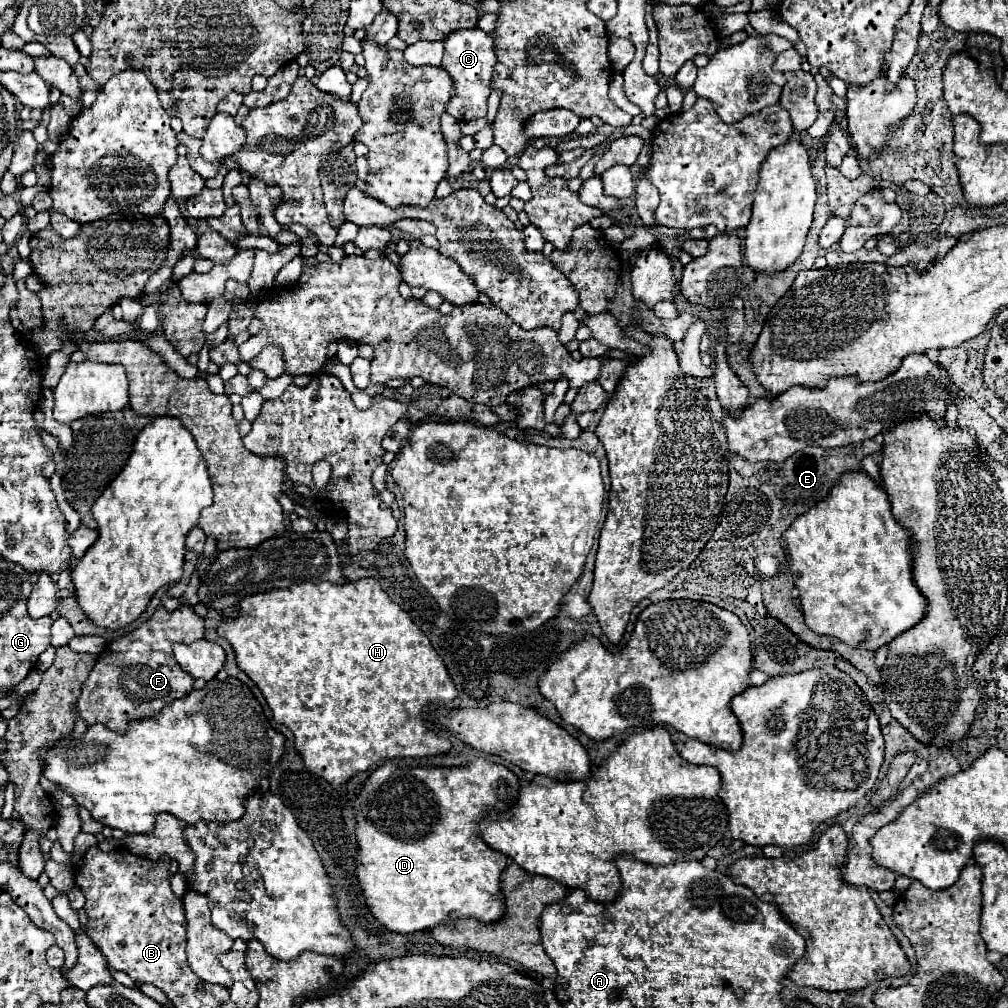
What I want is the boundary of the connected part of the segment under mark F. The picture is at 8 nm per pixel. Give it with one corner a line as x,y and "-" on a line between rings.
179,606
177,612
155,612
145,624
99,654
95,668
83,682
77,702
81,718
89,726
101,722
115,732
125,732
129,722
149,718
169,702
187,696
189,690
193,690
193,678
177,666
173,644
195,642
199,638
203,638
203,618
199,618
191,606

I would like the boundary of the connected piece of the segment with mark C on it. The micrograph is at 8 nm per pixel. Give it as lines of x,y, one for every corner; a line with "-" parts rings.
471,28
463,32
451,32
447,40
443,40
445,54
441,60
441,68
449,72
455,84
455,96
447,104
447,114
455,116
457,120
473,120
487,114
487,96
489,96
489,82
495,66
495,52
493,52
493,36
483,30

